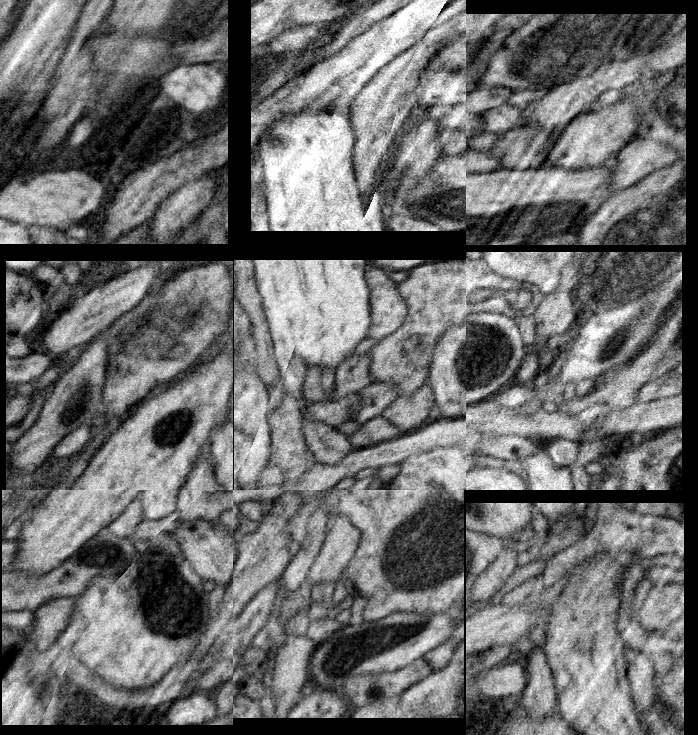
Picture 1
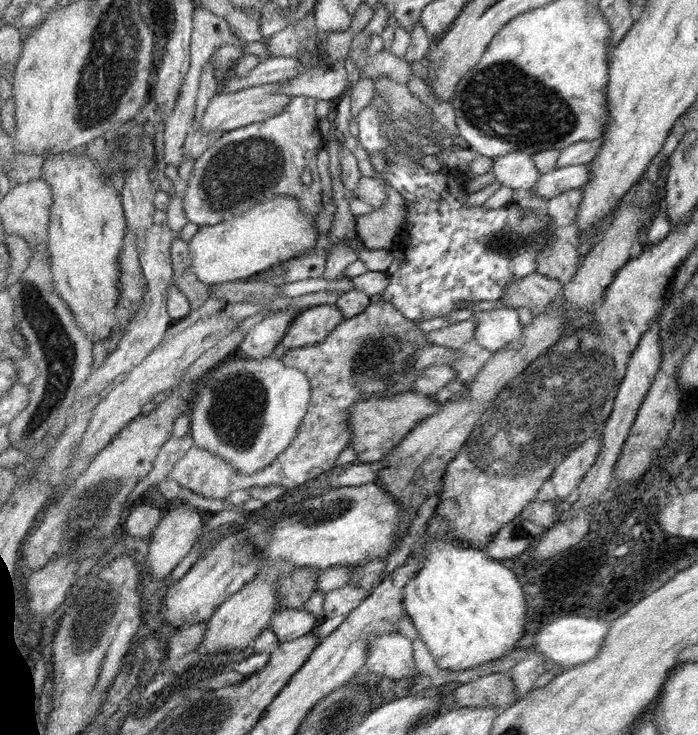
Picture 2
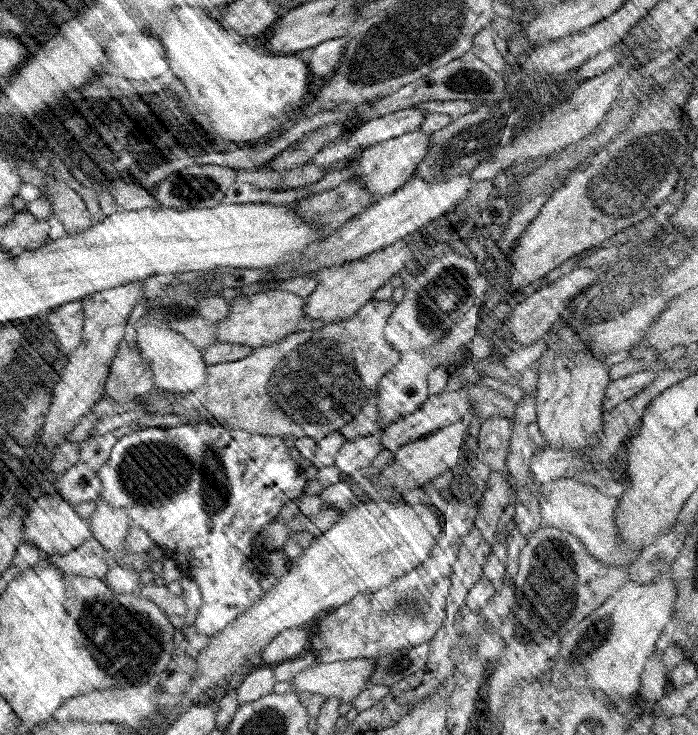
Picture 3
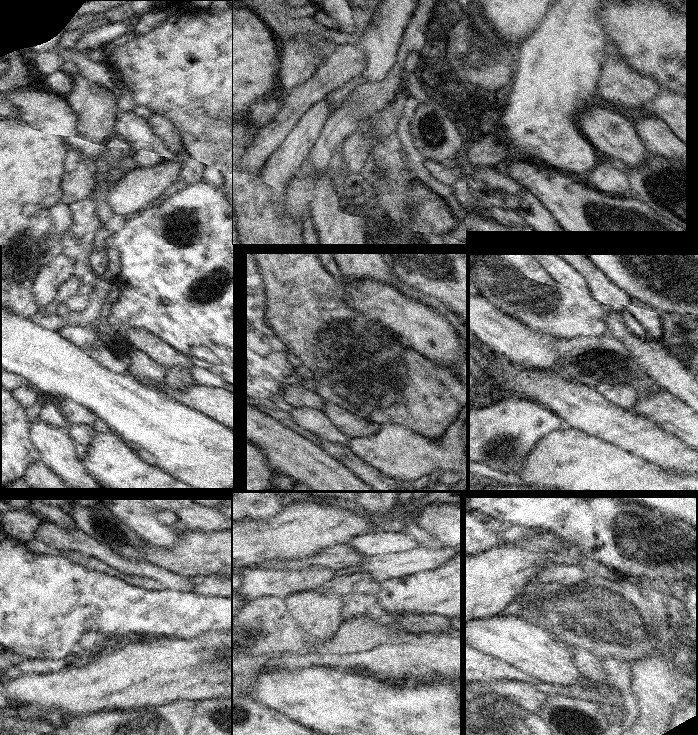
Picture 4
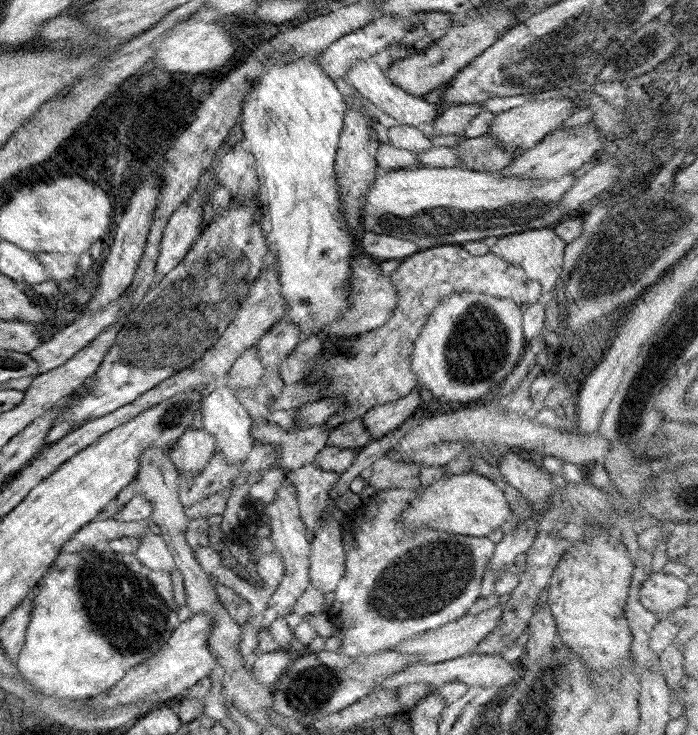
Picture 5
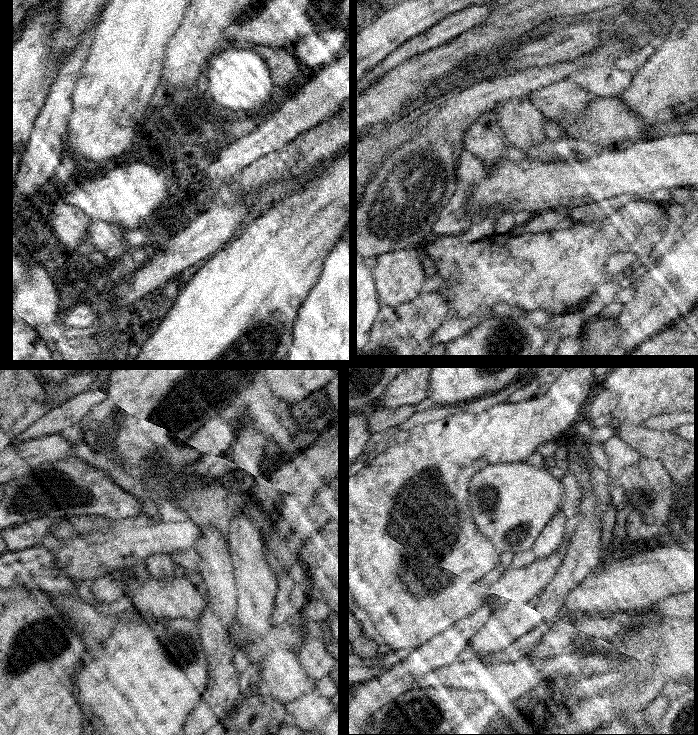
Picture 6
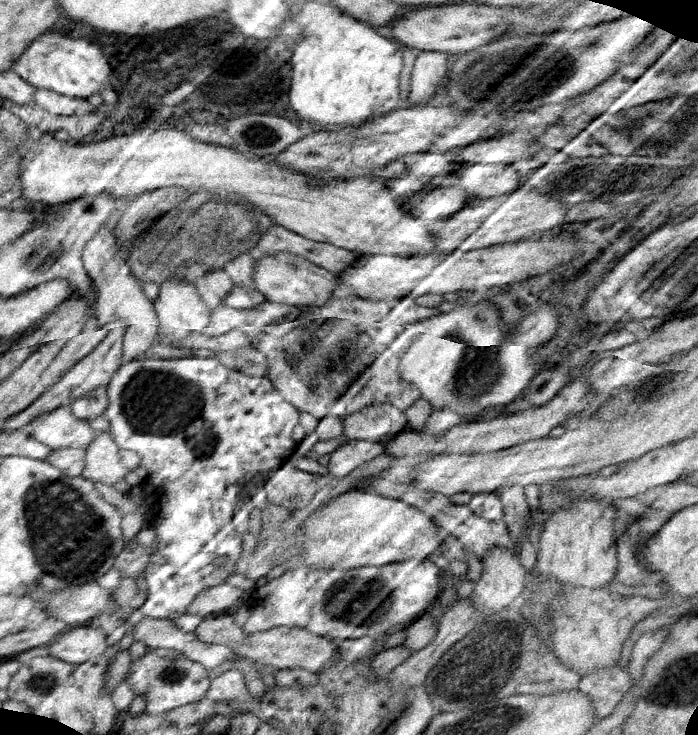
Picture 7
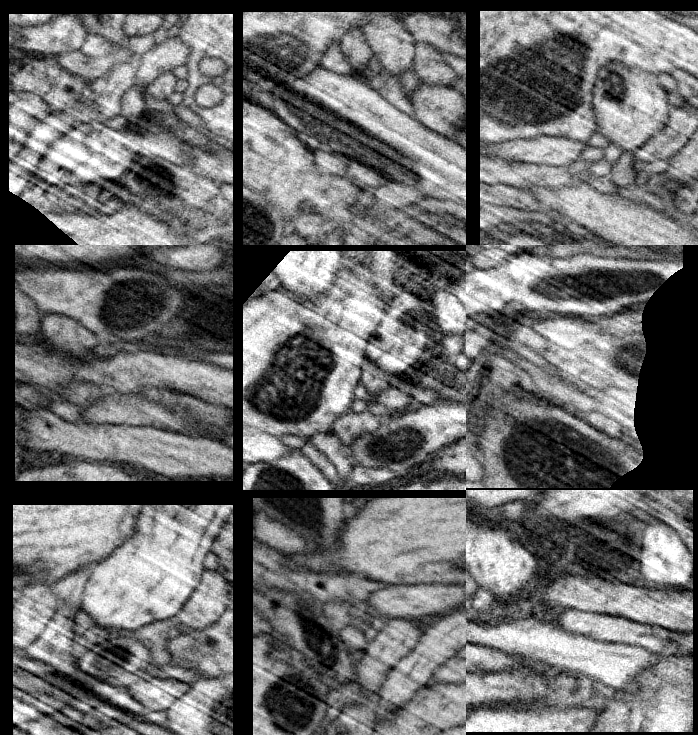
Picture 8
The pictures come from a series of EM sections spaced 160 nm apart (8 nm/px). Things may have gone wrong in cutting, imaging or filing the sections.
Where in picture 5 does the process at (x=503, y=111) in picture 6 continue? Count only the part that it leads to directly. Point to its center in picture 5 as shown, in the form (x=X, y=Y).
(x=371, y=81)

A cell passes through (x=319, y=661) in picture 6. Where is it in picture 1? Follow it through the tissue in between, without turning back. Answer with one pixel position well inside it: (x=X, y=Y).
(x=343, y=537)

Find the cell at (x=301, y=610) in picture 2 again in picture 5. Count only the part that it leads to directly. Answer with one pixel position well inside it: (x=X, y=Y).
(x=454, y=118)

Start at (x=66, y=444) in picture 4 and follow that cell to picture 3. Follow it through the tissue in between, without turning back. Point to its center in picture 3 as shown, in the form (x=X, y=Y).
(x=345, y=680)

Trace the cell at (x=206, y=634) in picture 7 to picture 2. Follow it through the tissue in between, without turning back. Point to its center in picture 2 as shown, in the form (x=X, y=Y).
(x=323, y=75)

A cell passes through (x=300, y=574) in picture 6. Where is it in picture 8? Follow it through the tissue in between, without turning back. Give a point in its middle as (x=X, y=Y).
(x=434, y=709)

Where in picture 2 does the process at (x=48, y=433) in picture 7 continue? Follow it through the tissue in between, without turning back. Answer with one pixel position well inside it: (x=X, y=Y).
(x=569, y=177)

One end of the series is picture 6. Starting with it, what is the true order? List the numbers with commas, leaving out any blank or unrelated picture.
6, 8, 1, 5, 2, 7, 3, 4

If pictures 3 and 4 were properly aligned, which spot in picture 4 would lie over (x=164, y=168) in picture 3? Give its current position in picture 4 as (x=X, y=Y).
(x=438, y=113)

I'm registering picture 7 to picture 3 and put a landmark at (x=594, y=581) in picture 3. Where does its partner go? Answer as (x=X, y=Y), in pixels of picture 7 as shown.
(x=538, y=661)

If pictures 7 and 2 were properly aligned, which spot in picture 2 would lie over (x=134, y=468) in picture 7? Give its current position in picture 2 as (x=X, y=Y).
(x=507, y=183)

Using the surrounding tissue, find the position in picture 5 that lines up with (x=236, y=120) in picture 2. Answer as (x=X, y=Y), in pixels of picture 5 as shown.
(x=414, y=639)

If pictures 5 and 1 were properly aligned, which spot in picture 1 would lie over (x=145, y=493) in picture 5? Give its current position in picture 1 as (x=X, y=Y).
(x=144, y=493)

